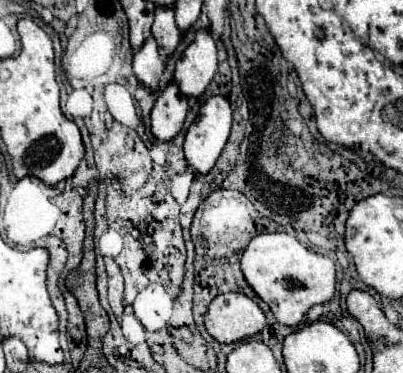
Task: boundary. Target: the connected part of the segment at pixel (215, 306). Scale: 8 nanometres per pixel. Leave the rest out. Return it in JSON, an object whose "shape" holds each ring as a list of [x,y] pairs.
{"shape":[[[223,293],[211,301],[205,327],[217,343],[235,343],[257,335],[267,325],[261,307],[243,293]]]}

